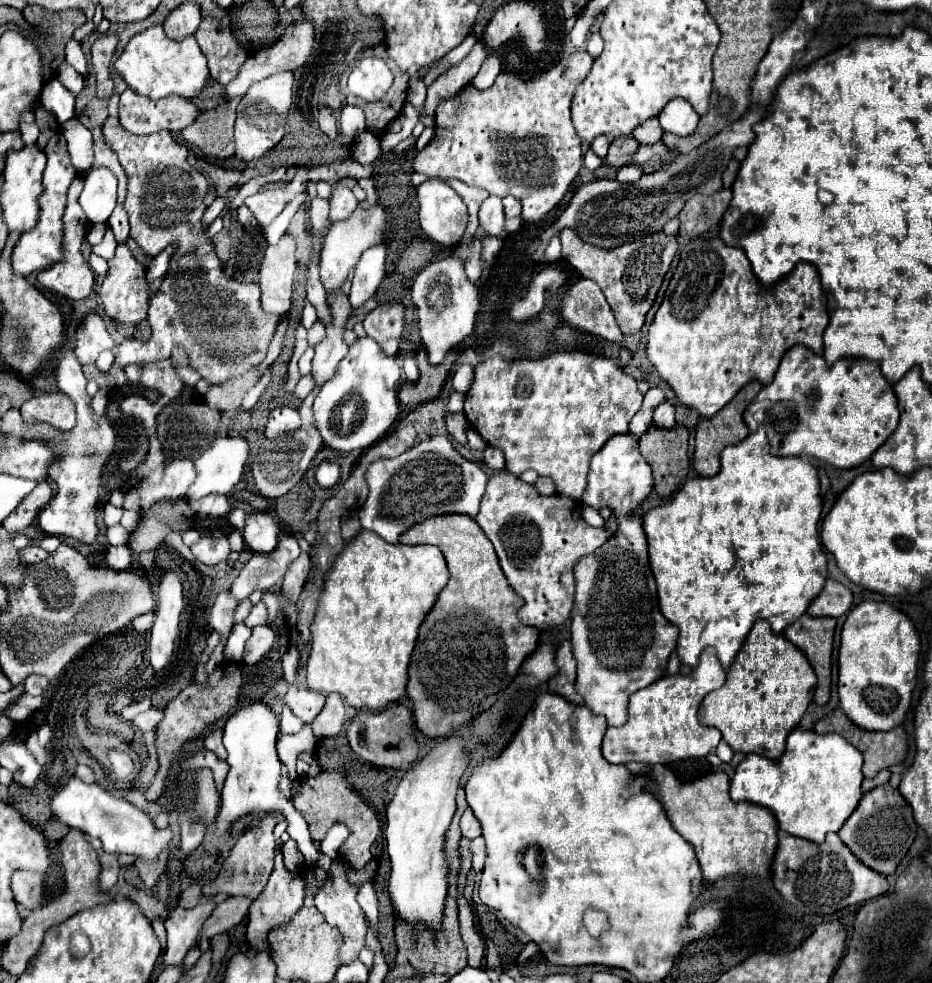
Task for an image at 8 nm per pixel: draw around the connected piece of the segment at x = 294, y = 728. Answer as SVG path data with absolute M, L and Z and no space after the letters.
M285 706L283 712L281 712L281 730L279 730L279 734L297 734L301 728L303 728L303 722L291 712L289 706Z

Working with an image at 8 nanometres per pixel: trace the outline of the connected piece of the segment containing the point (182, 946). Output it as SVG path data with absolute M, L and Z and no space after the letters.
M203 902L191 910L185 908L175 908L171 910L171 914L165 920L165 930L167 930L167 952L163 956L163 964L165 966L177 966L179 962L183 962L183 956L187 954L187 950L191 946L195 946L199 930L203 926L203 922L211 916L211 912L215 910L215 902Z

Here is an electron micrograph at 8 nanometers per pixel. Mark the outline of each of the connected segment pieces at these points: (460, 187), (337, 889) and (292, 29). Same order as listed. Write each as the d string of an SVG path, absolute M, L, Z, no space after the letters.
M446 178L442 180L461 195L468 208L469 224L467 226L467 234L463 236L463 242L469 242L473 238L473 234L475 234L475 228L479 225L477 214L480 204L489 196L489 193L482 188L469 186L457 179Z
M333 862L329 872L327 872L327 882L325 886L319 890L319 894L315 896L315 906L319 908L319 912L325 916L325 920L331 924L331 926L337 926L339 932L343 934L343 946L339 950L339 960L341 962L347 962L347 960L353 960L357 958L359 950L363 948L365 944L365 934L367 934L367 922L365 922L365 916L363 916L363 910L359 908L357 904L357 892L359 888L351 886L349 880L347 880L347 874L345 870L341 868L343 864L341 862Z
M303 14L303 20L301 20L299 26L291 24L291 26L285 30L285 34L283 34L273 46L261 48L261 50L257 50L257 54L253 54L253 56L247 58L247 62L243 64L243 70L239 72L239 76L237 76L229 86L225 86L227 98L235 98L235 96L247 94L247 90L249 90L251 84L255 84L255 82L259 82L259 80L263 80L263 78L267 78L267 76L271 76L271 74L285 72L285 70L293 72L293 70L305 66L305 62L313 56L313 50L315 50L315 48L313 48L315 36L317 36L317 30L315 30L311 18L309 18L307 14Z

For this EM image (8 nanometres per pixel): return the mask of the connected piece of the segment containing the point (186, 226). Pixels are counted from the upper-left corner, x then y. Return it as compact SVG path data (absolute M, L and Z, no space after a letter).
M103 34L93 42L91 66L96 78L96 92L93 82L89 84L89 88L81 90L81 94L77 96L77 118L85 128L91 130L95 144L101 144L105 136L105 142L119 156L119 162L129 180L125 210L129 214L131 238L149 256L157 256L165 246L169 246L169 242L179 242L179 250L173 256L169 272L165 274L165 280L161 282L157 294L153 294L149 300L147 320L153 330L151 338L145 344L123 342L117 348L117 362L121 366L127 366L135 362L161 360L165 358L165 348L181 344L189 356L191 368L207 378L211 384L221 384L249 370L251 366L261 366L281 317L267 314L263 310L258 284L239 283L233 278L230 280L225 274L223 264L213 252L207 228L201 226L201 218L205 214L203 198L207 194L207 180L203 174L189 166L187 148L177 144L167 130L155 132L151 136L135 136L119 124L119 96L111 95L113 90L120 94L126 89L126 84L114 70L111 72L111 65L114 65L124 48L125 46L119 48L117 34Z

